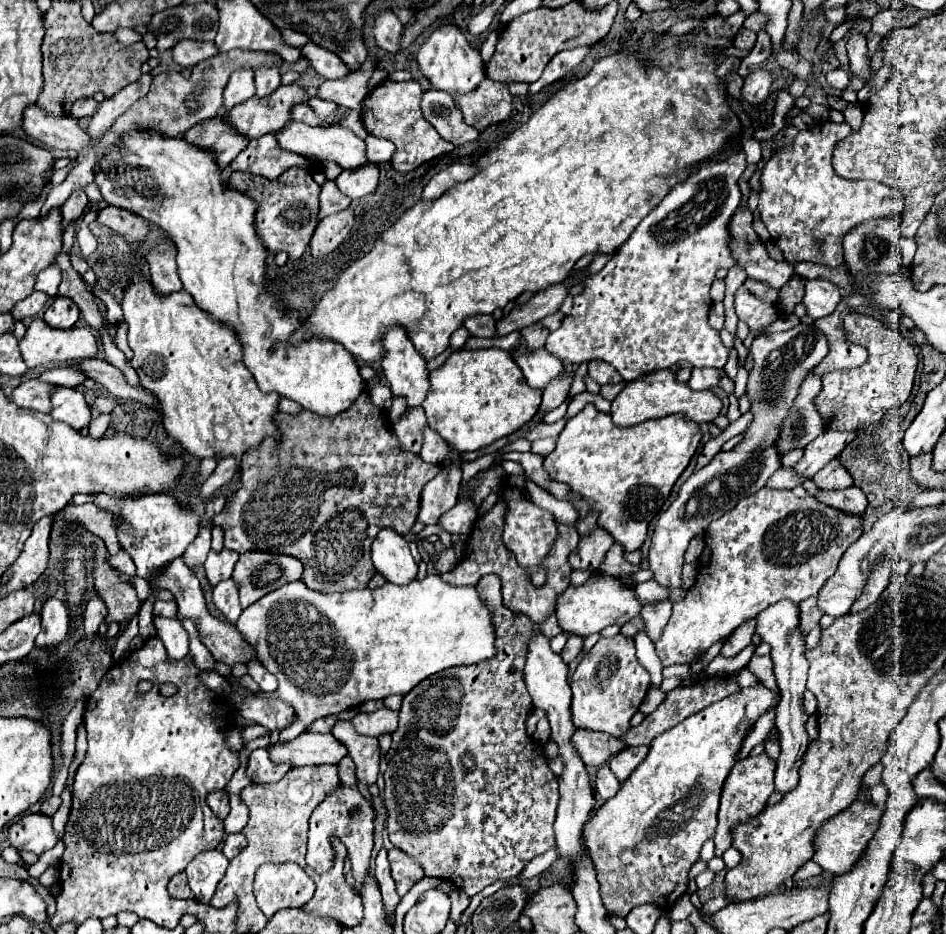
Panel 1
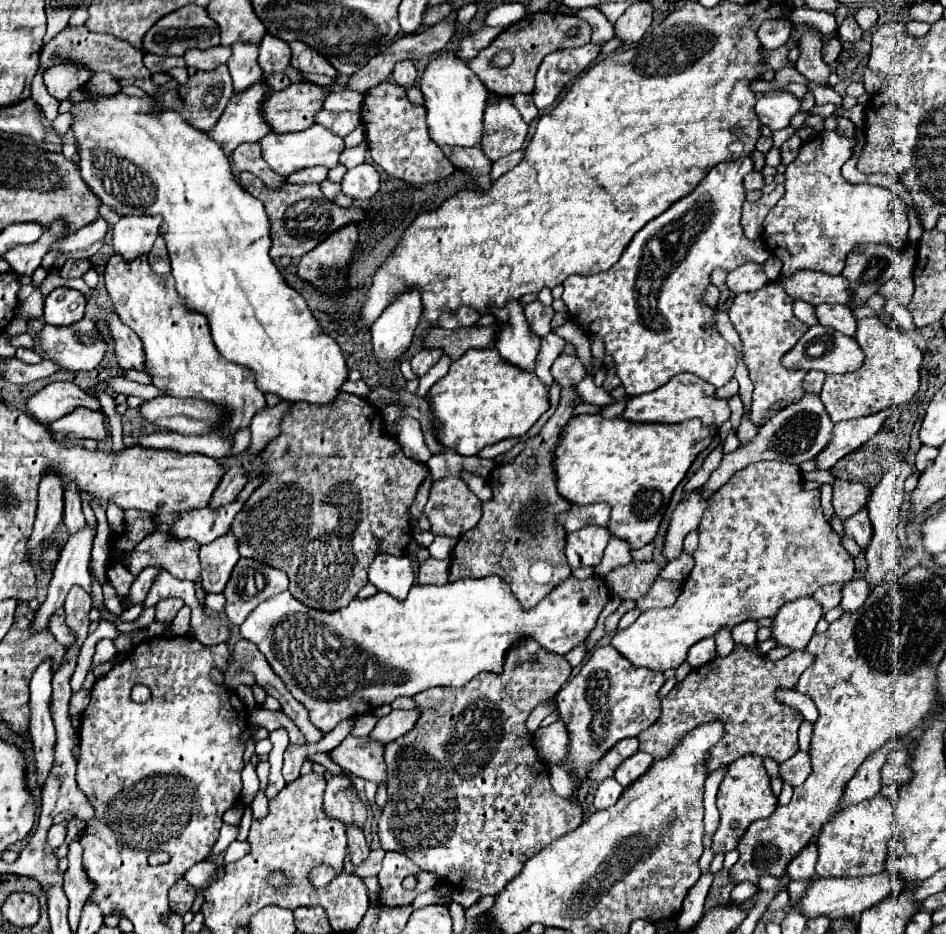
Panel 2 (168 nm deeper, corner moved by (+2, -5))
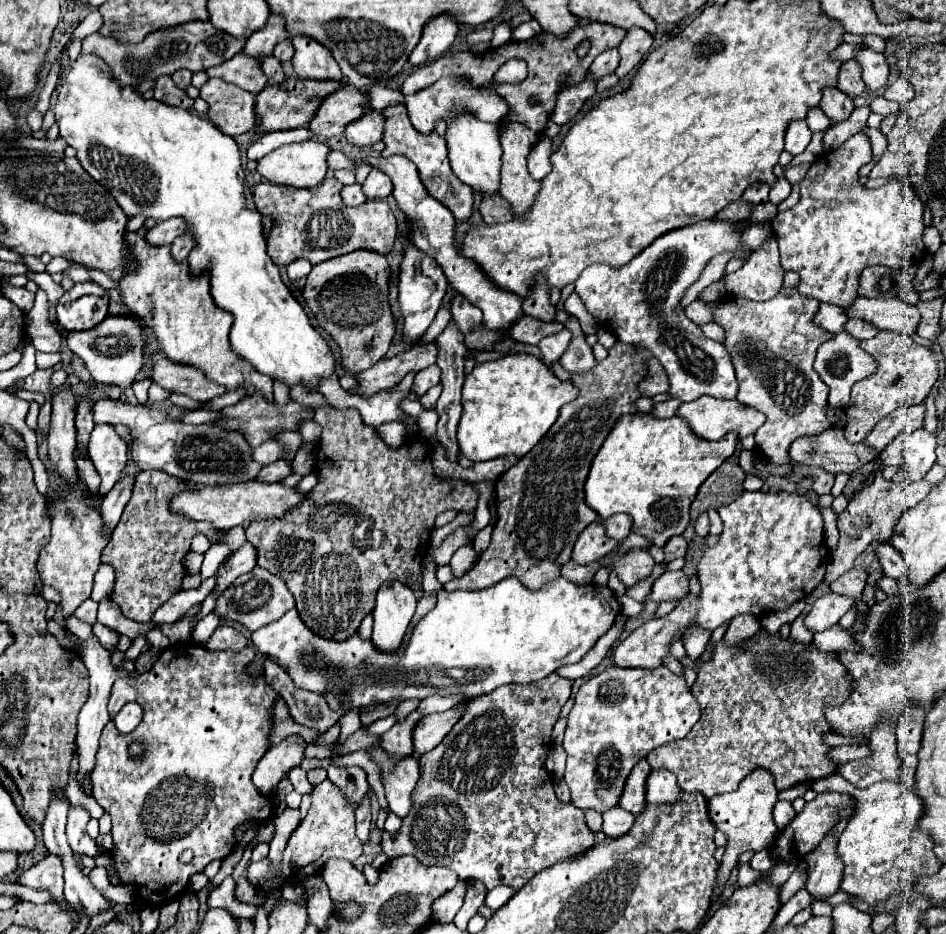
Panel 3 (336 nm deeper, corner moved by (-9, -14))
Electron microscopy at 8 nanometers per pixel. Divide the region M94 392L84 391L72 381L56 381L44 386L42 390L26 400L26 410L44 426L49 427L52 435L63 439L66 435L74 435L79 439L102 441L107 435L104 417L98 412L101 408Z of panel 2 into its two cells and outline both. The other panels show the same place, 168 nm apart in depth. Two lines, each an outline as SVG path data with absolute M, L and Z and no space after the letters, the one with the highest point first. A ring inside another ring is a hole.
M56 381L27 398L26 410L31 417L49 427L51 422L78 407L98 411L101 408L98 401L94 392L84 391L72 381Z
M78 407L54 420L49 425L52 435L58 439L63 439L66 435L74 435L79 439L94 439L102 441L107 435L103 415L95 410Z

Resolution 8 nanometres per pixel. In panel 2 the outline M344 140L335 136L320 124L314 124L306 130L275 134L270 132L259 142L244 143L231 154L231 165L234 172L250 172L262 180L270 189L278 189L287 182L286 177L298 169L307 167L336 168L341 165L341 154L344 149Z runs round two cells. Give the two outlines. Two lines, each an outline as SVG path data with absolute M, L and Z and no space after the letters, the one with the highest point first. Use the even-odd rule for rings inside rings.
M314 124L306 130L289 132L286 134L275 134L270 132L259 141L262 145L262 156L274 173L287 177L298 169L307 167L323 167L326 169L336 168L341 165L341 154L345 148L341 136L335 136L320 124Z
M259 142L244 143L238 146L230 159L234 172L250 172L270 189L278 189L287 182L286 177L274 173L274 170L270 169L270 165L267 165L262 156L262 145Z

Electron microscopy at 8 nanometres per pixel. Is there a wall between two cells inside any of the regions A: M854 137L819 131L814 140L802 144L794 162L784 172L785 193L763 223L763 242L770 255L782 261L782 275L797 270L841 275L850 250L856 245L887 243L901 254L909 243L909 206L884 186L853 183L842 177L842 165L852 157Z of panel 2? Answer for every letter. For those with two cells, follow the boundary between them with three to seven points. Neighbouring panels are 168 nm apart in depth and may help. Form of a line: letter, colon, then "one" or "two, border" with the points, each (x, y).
A: one

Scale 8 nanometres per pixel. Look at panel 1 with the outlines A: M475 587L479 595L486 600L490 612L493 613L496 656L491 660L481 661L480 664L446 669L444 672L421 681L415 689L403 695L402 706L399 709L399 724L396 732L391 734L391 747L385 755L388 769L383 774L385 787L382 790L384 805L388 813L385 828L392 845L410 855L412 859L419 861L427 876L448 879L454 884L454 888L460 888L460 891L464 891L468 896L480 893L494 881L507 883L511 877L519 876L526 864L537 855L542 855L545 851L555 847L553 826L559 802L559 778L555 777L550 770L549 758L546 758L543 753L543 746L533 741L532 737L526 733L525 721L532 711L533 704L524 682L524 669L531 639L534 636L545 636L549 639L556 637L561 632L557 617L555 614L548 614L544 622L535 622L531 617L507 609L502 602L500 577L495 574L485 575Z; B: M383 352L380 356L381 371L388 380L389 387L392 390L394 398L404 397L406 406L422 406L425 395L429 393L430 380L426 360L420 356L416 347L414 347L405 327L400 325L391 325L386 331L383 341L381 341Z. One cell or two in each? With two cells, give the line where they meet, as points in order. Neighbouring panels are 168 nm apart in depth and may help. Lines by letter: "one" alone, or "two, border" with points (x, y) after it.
A: one
B: one

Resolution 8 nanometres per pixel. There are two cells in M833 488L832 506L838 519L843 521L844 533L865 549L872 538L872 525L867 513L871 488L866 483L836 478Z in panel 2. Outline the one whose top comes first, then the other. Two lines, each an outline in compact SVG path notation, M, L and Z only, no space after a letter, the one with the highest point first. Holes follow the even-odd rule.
M836 478L831 484L833 488L832 506L838 519L845 521L853 517L858 510L867 507L871 488L866 483L846 481Z
M866 508L858 510L858 513L854 513L853 517L846 518L842 527L844 527L846 536L854 539L858 546L861 546L863 549L869 546L873 531Z

